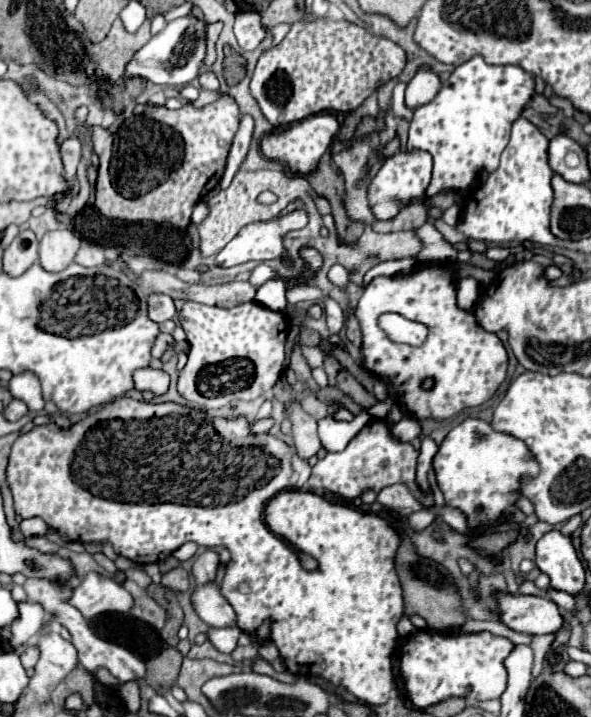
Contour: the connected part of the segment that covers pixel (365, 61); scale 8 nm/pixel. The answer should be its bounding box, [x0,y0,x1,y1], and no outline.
[251,21,405,127]

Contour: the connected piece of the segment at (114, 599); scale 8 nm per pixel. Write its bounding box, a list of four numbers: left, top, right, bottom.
[71,573,133,619]

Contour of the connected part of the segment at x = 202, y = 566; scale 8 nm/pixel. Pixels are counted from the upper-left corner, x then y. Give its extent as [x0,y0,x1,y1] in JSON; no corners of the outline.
[193,551,219,587]

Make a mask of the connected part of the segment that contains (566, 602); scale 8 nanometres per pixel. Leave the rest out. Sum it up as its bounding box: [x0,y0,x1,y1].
[547,589,575,611]

